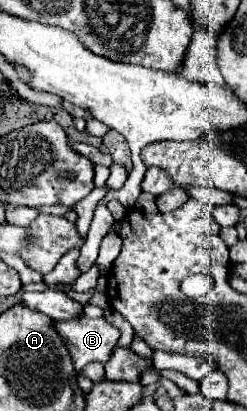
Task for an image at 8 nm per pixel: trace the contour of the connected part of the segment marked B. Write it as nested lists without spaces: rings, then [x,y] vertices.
[[[77,315],[75,319],[53,323],[77,371],[81,371],[87,363],[93,361],[107,363],[113,347],[119,341],[119,331],[111,323],[107,323],[105,317],[91,319],[87,315]]]

